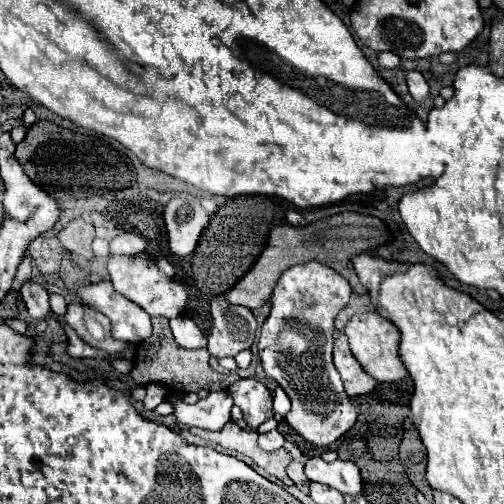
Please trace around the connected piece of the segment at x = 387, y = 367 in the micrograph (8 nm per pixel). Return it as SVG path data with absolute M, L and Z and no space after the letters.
M360 313L348 321L344 333L348 335L352 355L358 359L358 363L364 367L364 371L368 375L372 375L376 381L390 383L390 381L400 381L406 377L408 371L398 353L400 331L396 329L396 325L392 325L392 321L384 319L378 313Z

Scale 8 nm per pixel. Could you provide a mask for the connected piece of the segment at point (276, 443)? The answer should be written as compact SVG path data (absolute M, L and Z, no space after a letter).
M270 431L270 433L264 433L258 437L258 443L262 449L266 451L272 451L272 449L280 449L284 445L284 437L280 431Z

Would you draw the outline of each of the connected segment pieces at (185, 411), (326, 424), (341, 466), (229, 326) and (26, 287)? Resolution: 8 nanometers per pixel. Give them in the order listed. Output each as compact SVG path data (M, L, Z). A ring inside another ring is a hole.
M216 391L208 393L206 399L200 399L194 405L188 405L182 401L180 395L176 399L168 399L174 407L174 413L178 421L184 427L200 427L208 431L220 431L226 421L230 421L230 409L232 409L232 395L228 391Z
M318 261L294 265L280 275L270 297L270 315L260 329L258 355L262 369L292 401L286 421L298 435L318 447L332 445L358 417L332 363L334 319L346 307L350 293L350 283L330 267Z
M312 457L312 459L308 459L304 471L306 471L306 477L310 481L318 481L318 483L330 485L330 487L338 489L344 495L362 493L360 469L352 461L336 459L334 463L326 463L320 457Z
M224 295L212 299L212 333L208 351L212 357L234 357L242 349L250 349L256 339L256 319L250 309L232 305Z
M24 281L22 289L20 289L20 295L22 295L32 319L40 319L40 315L46 315L50 311L48 293L46 293L46 289L40 283Z

